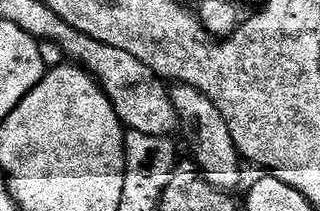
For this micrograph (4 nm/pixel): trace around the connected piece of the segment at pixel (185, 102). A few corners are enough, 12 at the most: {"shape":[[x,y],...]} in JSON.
{"shape":[[196,86],[171,91],[196,165],[235,191],[242,159],[222,112]]}

